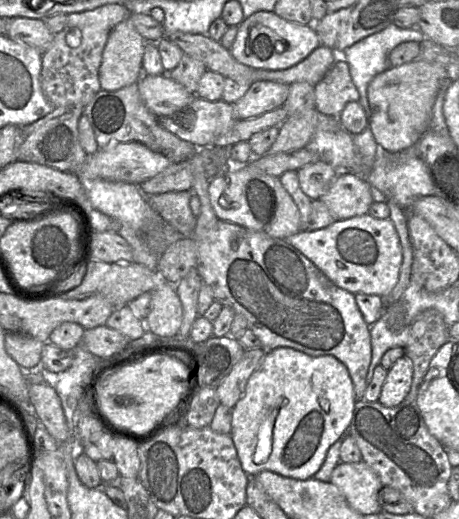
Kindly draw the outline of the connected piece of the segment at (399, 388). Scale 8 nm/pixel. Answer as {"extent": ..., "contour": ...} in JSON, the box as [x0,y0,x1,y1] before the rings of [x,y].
{"extent":[378,355,412,407],"contour":[[[404,355],[387,371],[378,402],[386,407],[400,404],[410,391],[412,377],[412,361]]]}

